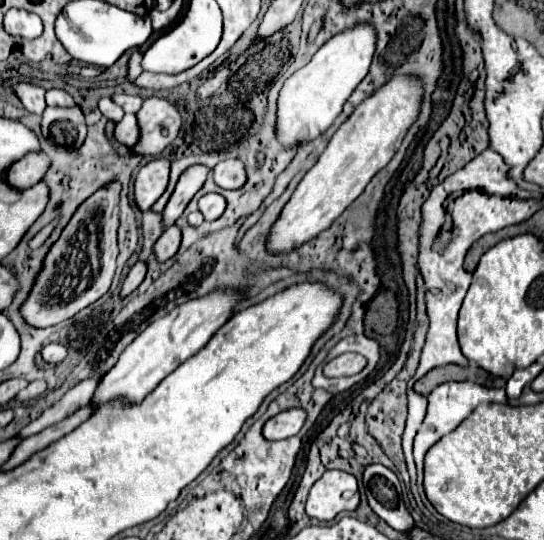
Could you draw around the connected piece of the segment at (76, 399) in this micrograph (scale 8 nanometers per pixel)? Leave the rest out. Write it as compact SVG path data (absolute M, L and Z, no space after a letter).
M103 375L99 377L87 377L87 381L81 381L79 385L75 385L73 389L69 389L53 407L45 409L43 415L39 419L35 419L33 423L29 423L21 433L19 437L29 437L29 435L35 435L39 431L43 431L45 427L53 425L53 423L59 423L61 419L69 417L71 413L75 413L77 409L85 407L87 403L91 403L93 395L95 395L95 387L99 387L99 381L103 379Z

